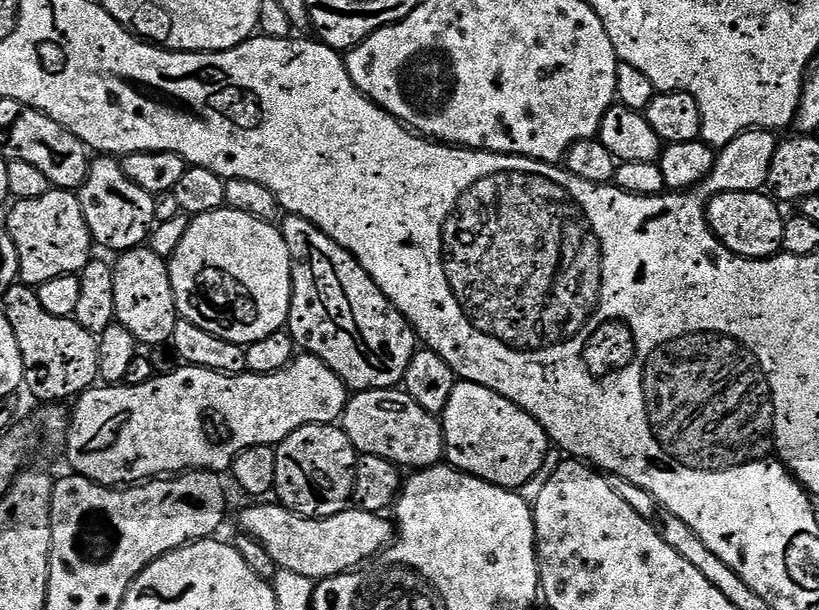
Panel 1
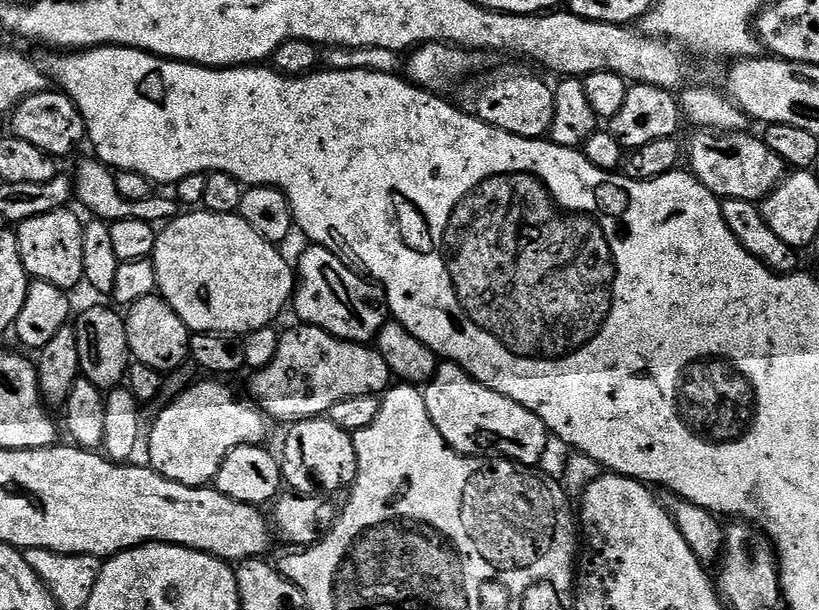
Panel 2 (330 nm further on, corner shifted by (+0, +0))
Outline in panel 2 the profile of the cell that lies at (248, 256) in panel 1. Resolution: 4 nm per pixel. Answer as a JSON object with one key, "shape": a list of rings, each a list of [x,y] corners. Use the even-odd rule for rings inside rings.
{"shape":[[[192,210],[189,216],[184,214],[177,215],[176,219],[167,221],[163,225],[162,231],[156,238],[156,249],[150,257],[152,264],[156,267],[156,286],[159,295],[164,297],[164,301],[170,305],[178,314],[178,318],[182,318],[182,322],[186,322],[186,326],[193,332],[226,332],[229,334],[247,334],[254,330],[262,330],[263,328],[275,325],[276,319],[280,316],[280,311],[284,307],[289,307],[290,301],[294,296],[294,268],[286,257],[280,253],[281,249],[275,244],[266,242],[266,238],[262,238],[262,234],[257,234],[244,219],[237,213],[230,214],[214,214],[213,212],[205,212],[203,210]]]}

